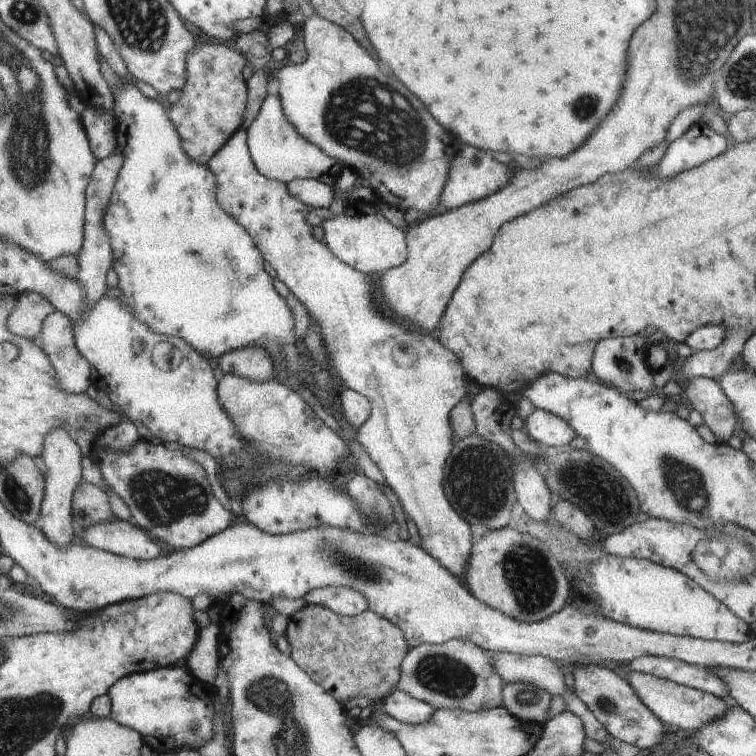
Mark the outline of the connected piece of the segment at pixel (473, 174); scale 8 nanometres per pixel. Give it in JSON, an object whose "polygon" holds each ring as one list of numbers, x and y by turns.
{"polygon":[[464,144,458,154,450,160,450,172,448,172,448,180,440,194,440,205,448,210,453,210,484,200,486,196,498,192,500,188,504,188,513,173,512,165,504,165,495,160,488,151,484,151,474,146]]}

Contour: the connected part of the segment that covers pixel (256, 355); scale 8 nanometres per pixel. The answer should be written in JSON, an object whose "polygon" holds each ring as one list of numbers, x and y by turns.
{"polygon":[[246,346,220,356,218,367,224,374,234,374,254,382,266,382,273,378,274,360,268,350,260,346]]}

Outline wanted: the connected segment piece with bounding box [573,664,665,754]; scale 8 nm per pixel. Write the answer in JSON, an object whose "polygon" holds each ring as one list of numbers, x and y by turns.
{"polygon":[[596,664,576,665,573,676,574,693,608,730,608,734,612,734,612,738,637,746,644,754,650,750,654,751,665,741,662,738,665,736,664,724,640,702,640,698,630,688,626,679,620,678,618,674,605,668,605,665]]}

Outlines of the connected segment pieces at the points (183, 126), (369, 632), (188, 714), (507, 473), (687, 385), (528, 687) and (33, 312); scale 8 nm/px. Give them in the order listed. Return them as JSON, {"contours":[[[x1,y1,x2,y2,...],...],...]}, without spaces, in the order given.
{"contours":[[[198,41,186,56,188,82,182,88,182,97,168,112,180,136,182,150,196,160,196,164,207,165,216,152,243,126,242,116,246,108,246,81,244,68,246,57,238,50,216,42]],[[317,605,304,606,290,618,290,624,285,634,292,649,291,658,328,694,345,708,345,702,353,698,369,698,373,702,392,694,400,680,402,660,406,657,410,647,402,630,374,614,371,611,362,612,359,616,344,617,330,612,328,608]],[[185,664,124,676,114,682,107,693,111,701,111,718,136,730,143,742,157,754,166,754,180,748,192,748,199,752,214,736,217,696,213,694,198,698,192,688,202,688,204,692,204,686,194,682,194,679]],[[473,433,454,441,452,452,444,462,442,488,456,514,470,526,478,524,490,531,512,525,511,511,517,502,512,460,500,446,482,436]],[[689,378,682,386,692,407,700,412,704,424,716,436,717,444,727,444,734,435,737,416,734,404,726,397,716,379]],[[512,682,503,686,502,707,518,721,544,726,548,720,551,698,542,688,529,683]],[[24,292,16,297,16,306,14,306,14,310,8,314,8,318,6,318,6,330,15,336,34,340,34,338,42,332,44,320,52,312,55,312,55,308,46,298,42,298,42,296,36,294,36,292]]]}

